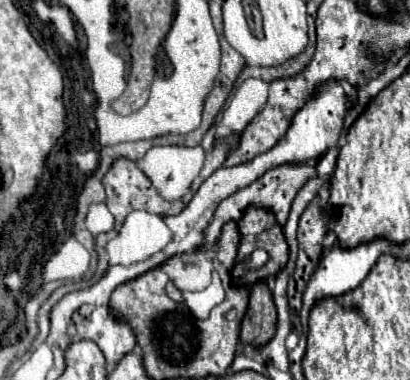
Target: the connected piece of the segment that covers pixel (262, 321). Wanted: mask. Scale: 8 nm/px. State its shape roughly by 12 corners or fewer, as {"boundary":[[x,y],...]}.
{"boundary":[[265,281],[251,287],[241,341],[265,345],[275,335],[277,309]]}

